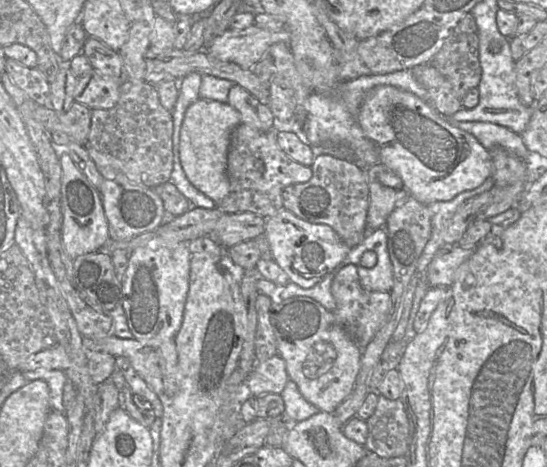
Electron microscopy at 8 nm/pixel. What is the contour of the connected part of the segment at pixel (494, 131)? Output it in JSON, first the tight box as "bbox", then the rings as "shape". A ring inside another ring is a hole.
{"bbox":[449,121,530,162],"shape":[[[449,121],[453,126],[472,134],[485,149],[491,151],[502,147],[517,158],[529,162],[530,152],[520,134],[493,123]]]}

